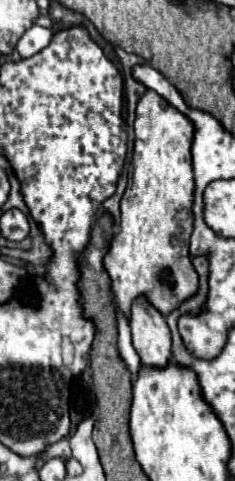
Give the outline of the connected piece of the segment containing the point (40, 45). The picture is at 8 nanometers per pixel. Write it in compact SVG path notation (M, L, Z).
M33 25L27 33L23 33L23 37L19 39L17 43L17 51L21 55L21 59L27 59L27 57L33 57L37 55L39 51L43 51L49 41L51 41L53 33L45 27L39 27L39 25Z

